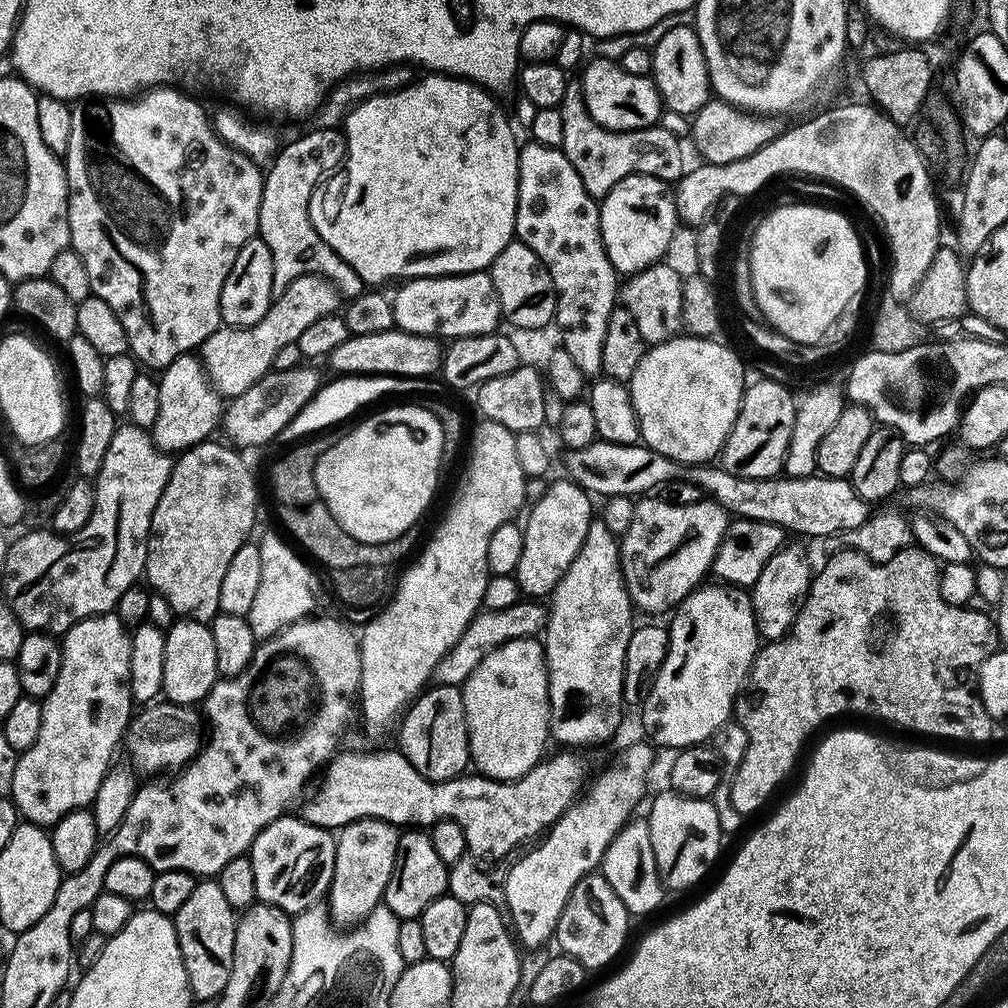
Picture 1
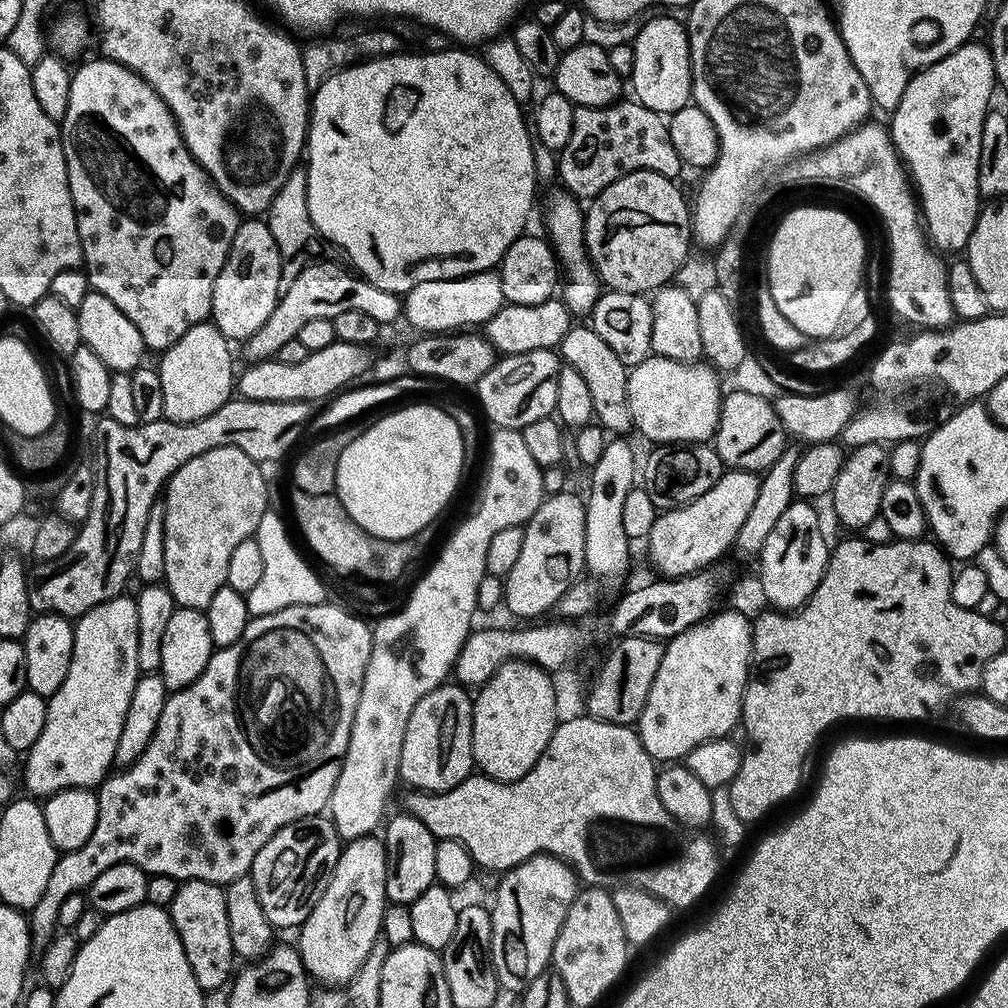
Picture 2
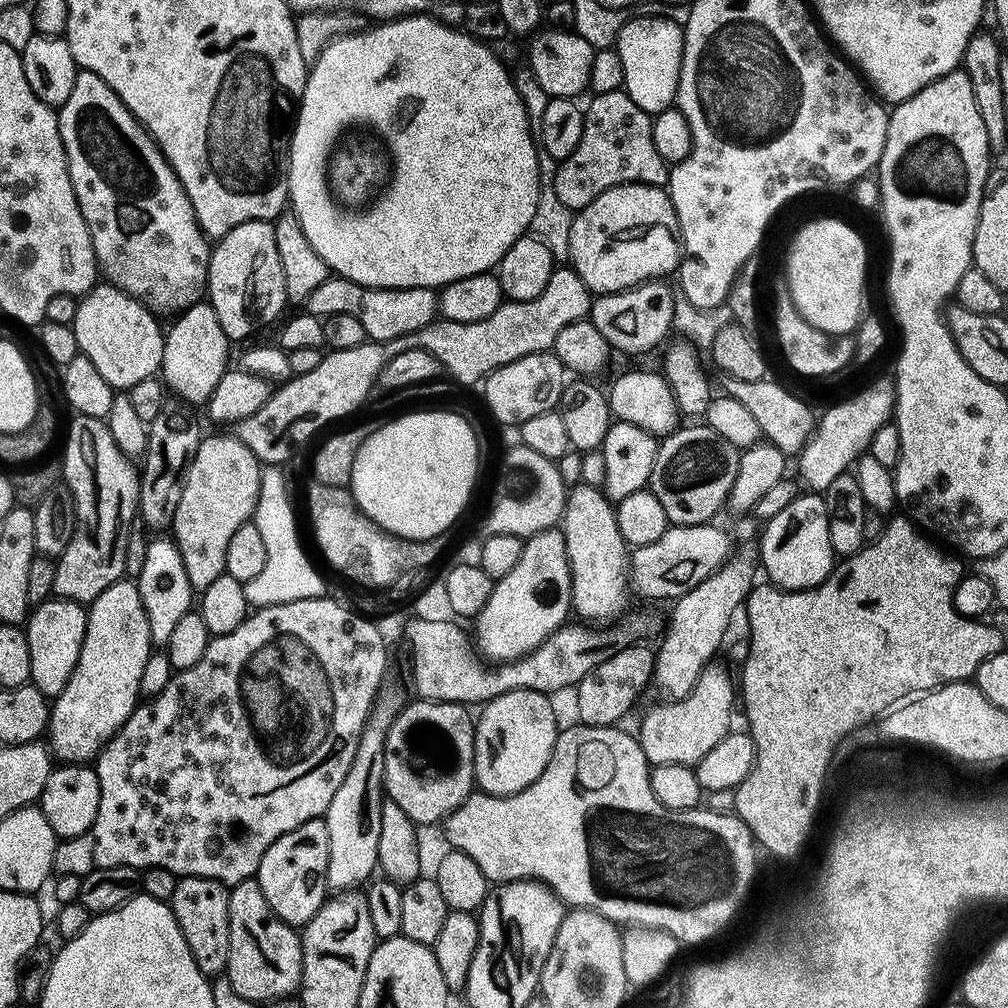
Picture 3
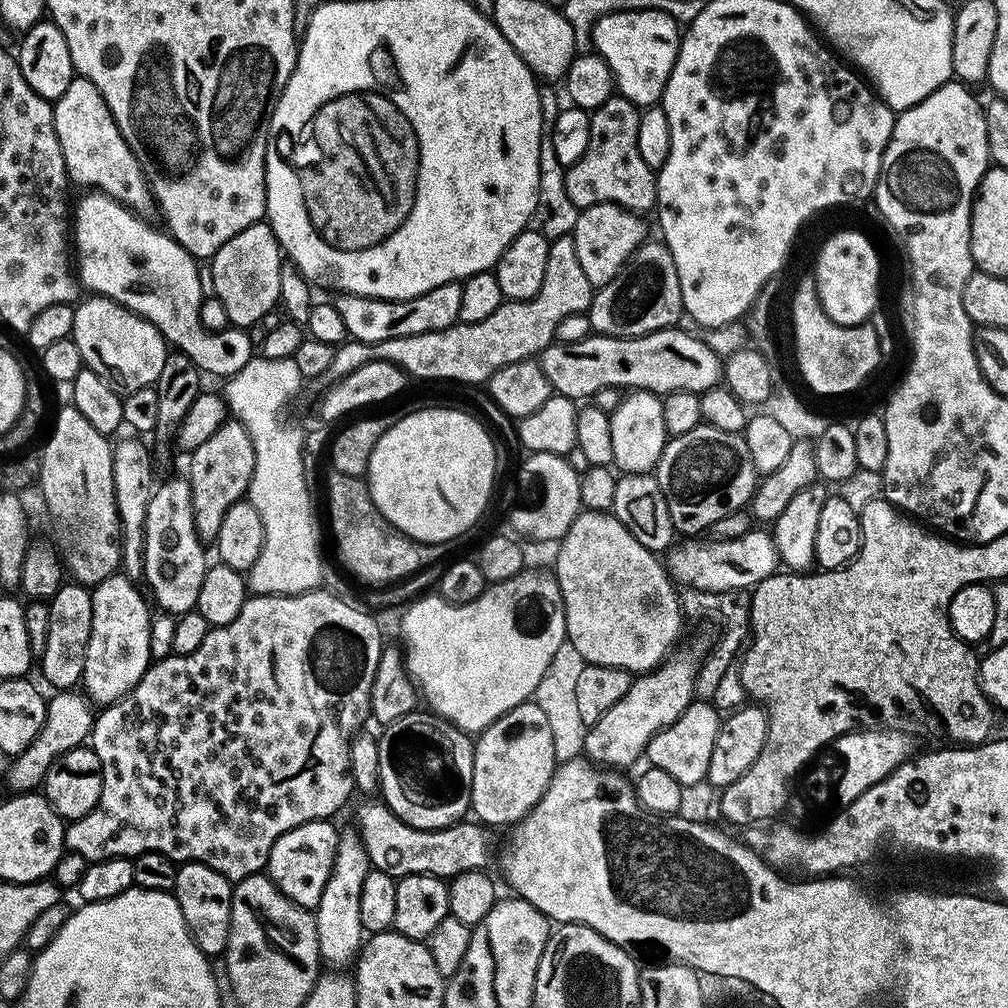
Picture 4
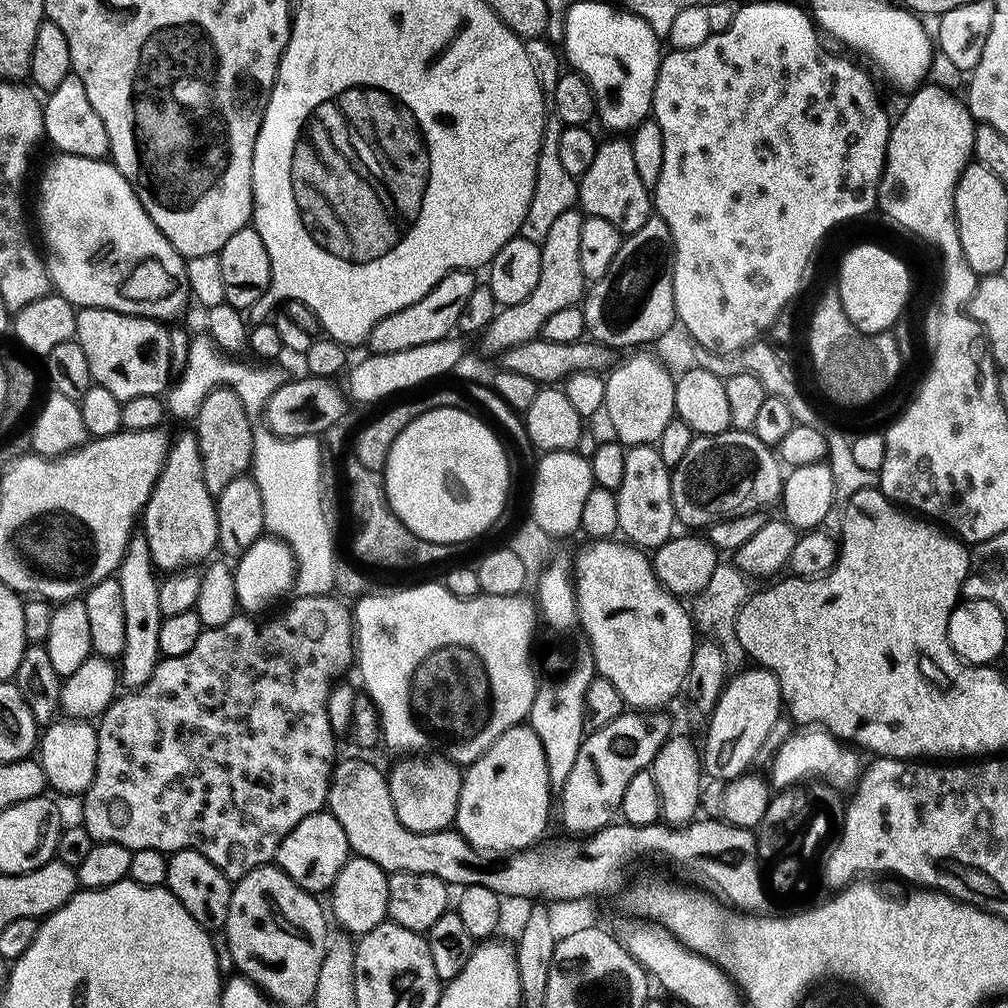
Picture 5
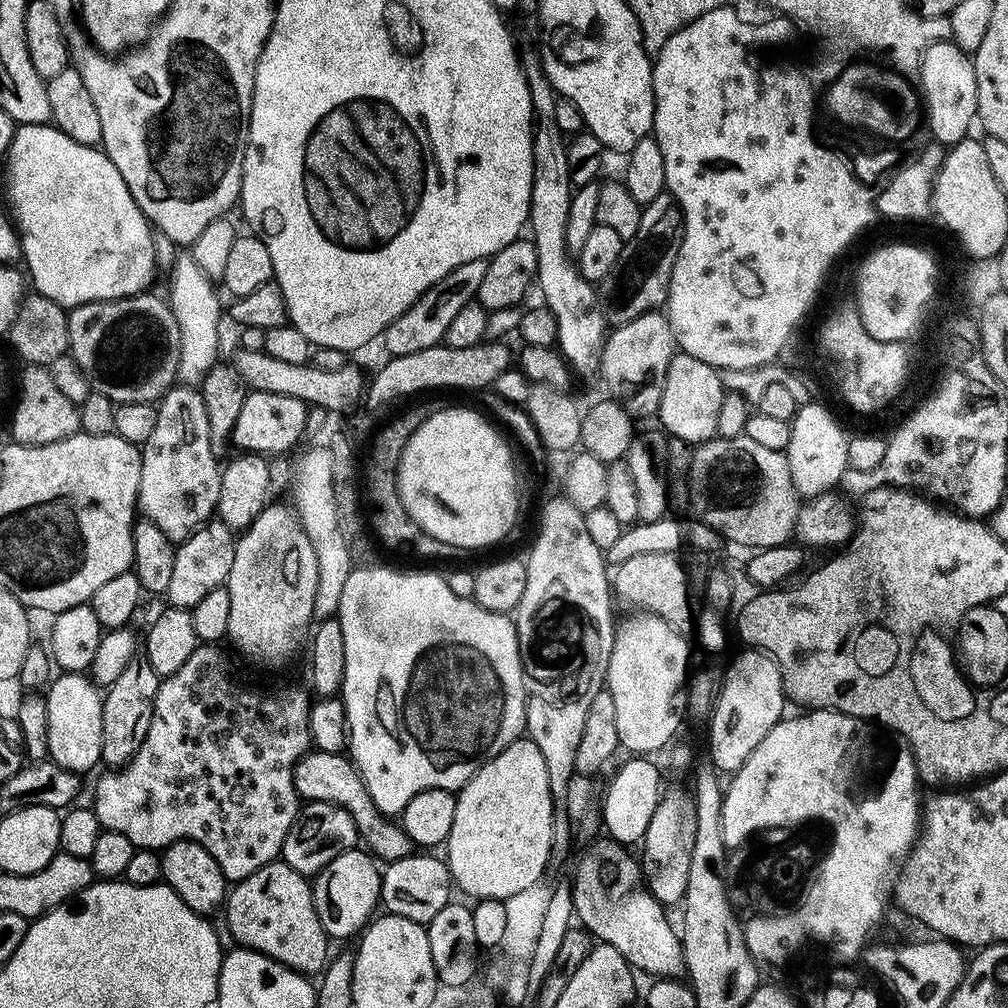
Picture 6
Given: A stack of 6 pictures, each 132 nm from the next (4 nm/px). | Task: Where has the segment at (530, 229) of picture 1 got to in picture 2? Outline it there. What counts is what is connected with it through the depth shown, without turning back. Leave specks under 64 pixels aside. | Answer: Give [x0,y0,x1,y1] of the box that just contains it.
[546,191,602,317]

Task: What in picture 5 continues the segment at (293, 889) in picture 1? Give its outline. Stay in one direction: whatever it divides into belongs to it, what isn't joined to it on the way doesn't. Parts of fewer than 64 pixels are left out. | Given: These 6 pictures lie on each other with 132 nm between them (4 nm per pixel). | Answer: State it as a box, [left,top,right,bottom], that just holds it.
[275,810,349,894]

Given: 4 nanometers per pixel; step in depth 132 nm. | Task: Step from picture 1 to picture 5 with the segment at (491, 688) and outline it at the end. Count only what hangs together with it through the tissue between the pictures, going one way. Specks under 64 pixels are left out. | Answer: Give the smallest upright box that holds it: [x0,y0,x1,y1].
[454,723,554,854]

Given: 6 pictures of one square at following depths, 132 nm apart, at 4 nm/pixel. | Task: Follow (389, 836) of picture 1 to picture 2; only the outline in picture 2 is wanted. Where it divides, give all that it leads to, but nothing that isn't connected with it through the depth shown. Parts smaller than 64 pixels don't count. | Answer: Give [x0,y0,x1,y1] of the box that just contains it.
[298,835,390,986]

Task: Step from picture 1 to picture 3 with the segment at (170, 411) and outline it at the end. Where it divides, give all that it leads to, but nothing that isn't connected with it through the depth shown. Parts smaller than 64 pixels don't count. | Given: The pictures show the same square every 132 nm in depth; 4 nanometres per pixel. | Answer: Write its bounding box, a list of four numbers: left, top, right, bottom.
[160,302,229,406]

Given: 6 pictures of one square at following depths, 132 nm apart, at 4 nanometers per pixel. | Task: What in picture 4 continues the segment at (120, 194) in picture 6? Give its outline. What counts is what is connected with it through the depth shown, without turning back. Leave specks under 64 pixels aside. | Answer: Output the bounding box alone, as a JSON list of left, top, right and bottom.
[74,190,254,378]

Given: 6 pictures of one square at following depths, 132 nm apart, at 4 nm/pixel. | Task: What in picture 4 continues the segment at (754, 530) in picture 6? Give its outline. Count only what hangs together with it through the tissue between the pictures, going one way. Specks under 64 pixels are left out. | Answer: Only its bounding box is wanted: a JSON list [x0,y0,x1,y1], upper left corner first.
[654,422,758,538]

